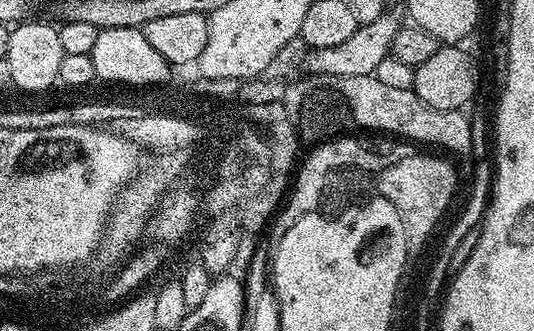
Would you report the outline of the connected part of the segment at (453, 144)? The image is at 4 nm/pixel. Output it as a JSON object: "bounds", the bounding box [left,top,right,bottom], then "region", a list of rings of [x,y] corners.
{"bounds":[332,74,472,156],"region":[[[375,74],[364,77],[338,77],[332,80],[348,100],[352,100],[352,108],[356,108],[356,120],[363,124],[376,124],[376,128],[385,128],[393,137],[405,136],[408,140],[417,140],[420,144],[437,144],[445,153],[457,152],[460,156],[468,156],[472,150],[471,119],[460,110],[434,110],[422,102],[411,88],[397,90],[378,82]]]}

